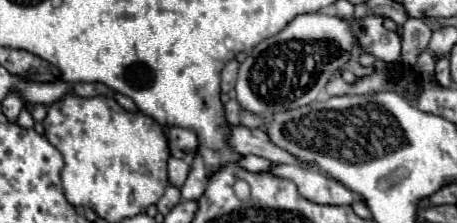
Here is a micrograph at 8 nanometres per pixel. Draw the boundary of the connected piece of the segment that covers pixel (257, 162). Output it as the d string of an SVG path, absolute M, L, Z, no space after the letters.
M245 155L245 157L239 161L239 165L241 165L243 169L247 169L247 171L267 171L273 163L267 161L267 159L263 159L263 157Z

